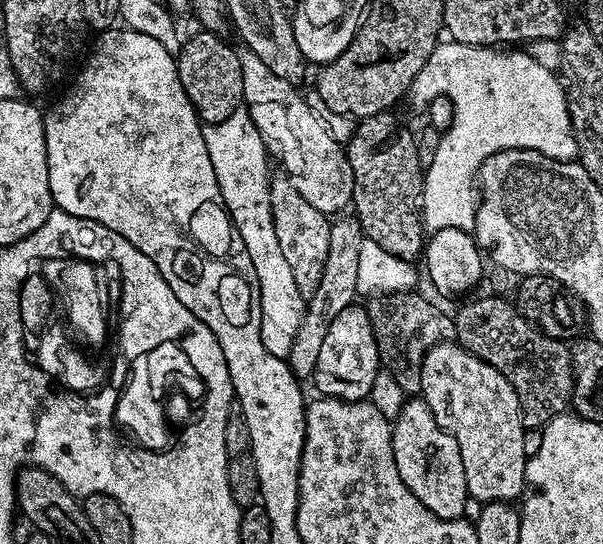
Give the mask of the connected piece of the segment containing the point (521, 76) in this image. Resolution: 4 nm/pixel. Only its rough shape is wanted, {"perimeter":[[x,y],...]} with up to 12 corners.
{"perimeter":[[439,42],[408,92],[455,107],[425,230],[473,232],[498,151],[573,160],[566,88],[522,49]]}

